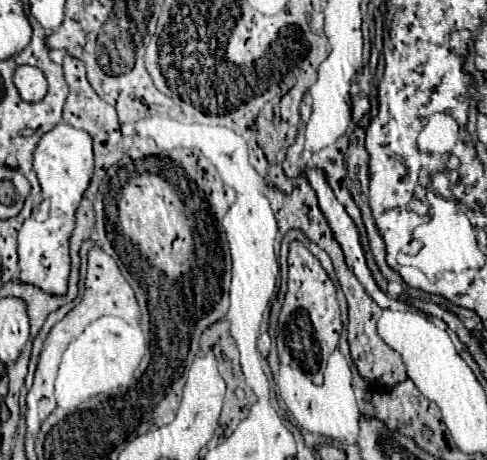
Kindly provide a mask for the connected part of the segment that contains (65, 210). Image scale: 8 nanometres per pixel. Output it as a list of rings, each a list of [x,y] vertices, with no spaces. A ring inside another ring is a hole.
[[[66,123],[56,125],[50,133],[44,133],[34,151],[34,171],[42,193],[48,195],[50,213],[44,221],[38,221],[34,215],[24,221],[18,231],[18,265],[20,265],[20,281],[38,285],[48,293],[66,293],[68,273],[70,273],[70,255],[68,255],[68,239],[74,227],[74,211],[86,191],[92,171],[92,137],[76,127]]]

